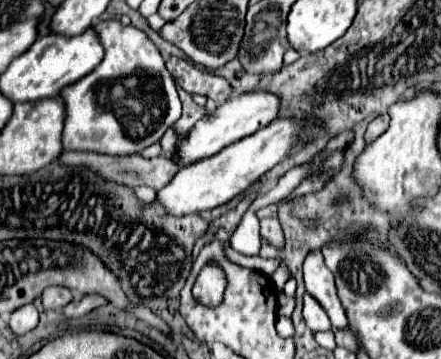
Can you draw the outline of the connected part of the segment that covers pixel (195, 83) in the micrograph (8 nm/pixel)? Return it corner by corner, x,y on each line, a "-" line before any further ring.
171,56
167,60
167,68
171,70
175,82
189,94
203,94
203,96
215,100
217,104
221,104
233,92
231,84
223,76
217,76
213,72
203,72
203,70
191,66
187,60
181,60
177,56

